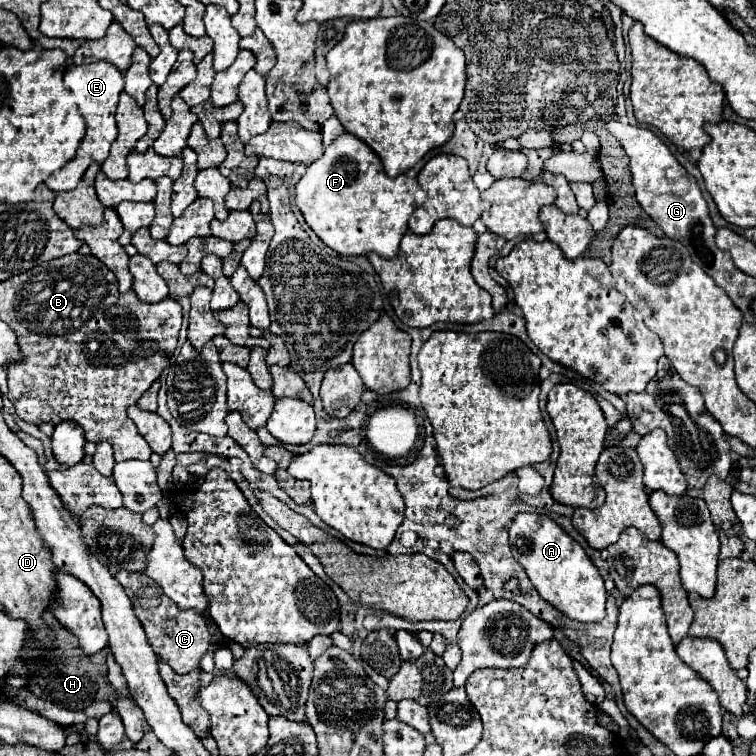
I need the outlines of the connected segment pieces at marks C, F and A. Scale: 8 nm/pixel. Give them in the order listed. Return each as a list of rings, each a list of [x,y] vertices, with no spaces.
[[[121,570],[119,574],[115,574],[115,578],[127,592],[127,596],[133,604],[133,612],[139,618],[155,654],[163,662],[167,662],[173,668],[173,672],[177,672],[177,674],[189,674],[189,672],[197,670],[201,658],[207,654],[207,650],[211,646],[211,634],[207,630],[203,616],[193,610],[179,610],[175,606],[175,602],[171,602],[167,598],[163,588],[159,588],[159,584],[155,584],[155,580],[151,580],[145,574]]]
[[[349,132],[335,138],[321,160],[307,166],[295,192],[305,222],[329,248],[343,256],[377,252],[383,258],[393,258],[399,252],[399,242],[409,232],[409,216],[427,198],[417,180],[405,174],[389,178],[379,156]]]
[[[517,514],[509,528],[509,542],[515,560],[525,568],[535,590],[549,604],[571,620],[599,622],[605,618],[607,592],[603,588],[603,578],[585,550],[557,522],[545,514]]]

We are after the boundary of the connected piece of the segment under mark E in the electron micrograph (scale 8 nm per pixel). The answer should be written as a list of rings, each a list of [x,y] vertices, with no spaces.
[[[93,62],[93,64],[81,64],[81,66],[69,66],[65,72],[65,86],[73,92],[77,106],[85,118],[87,124],[87,134],[81,142],[81,146],[77,148],[77,154],[73,160],[69,160],[59,172],[53,172],[45,184],[47,188],[51,188],[53,192],[69,192],[73,190],[81,176],[85,174],[85,170],[97,162],[101,164],[107,156],[109,156],[109,148],[117,138],[117,124],[115,124],[115,108],[117,108],[117,100],[119,94],[123,90],[123,76],[121,72],[107,64],[107,62]]]

